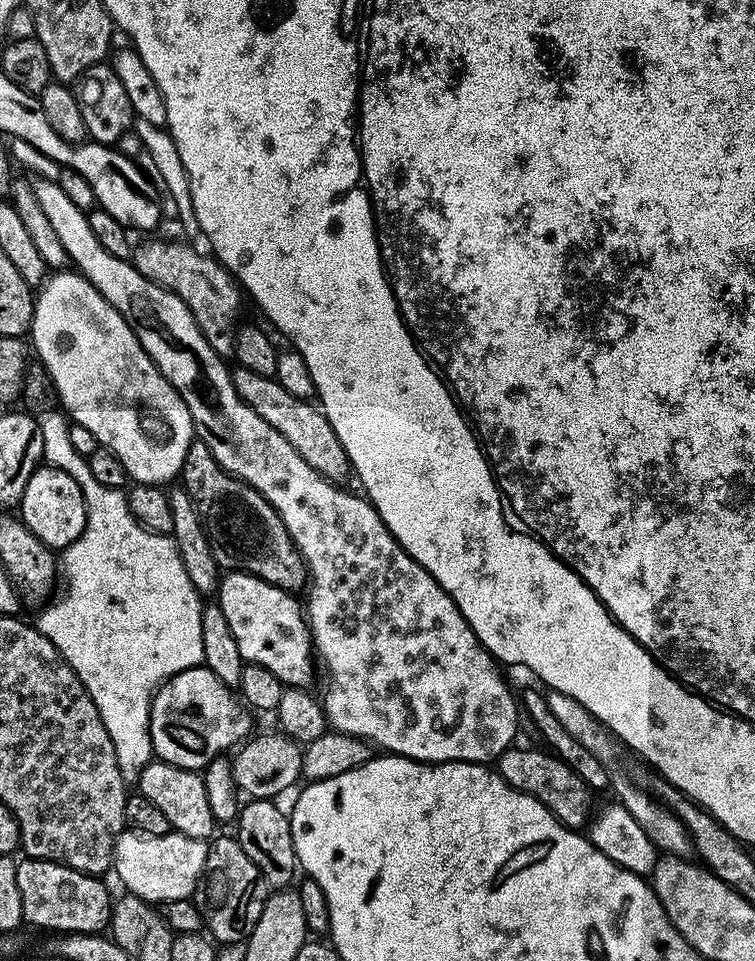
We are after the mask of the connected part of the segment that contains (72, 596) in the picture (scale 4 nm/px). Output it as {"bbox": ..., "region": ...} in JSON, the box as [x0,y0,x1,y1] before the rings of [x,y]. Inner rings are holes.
{"bbox":[38,410,204,778],"region":[[[60,410],[45,412],[39,417],[39,421],[42,446],[44,447],[44,460],[51,467],[70,474],[74,478],[74,482],[78,482],[86,502],[87,524],[79,539],[59,553],[58,568],[62,575],[62,588],[64,584],[64,597],[57,604],[49,603],[43,609],[45,612],[40,616],[38,627],[40,633],[46,638],[50,638],[50,642],[60,651],[60,657],[72,667],[74,674],[78,674],[78,678],[82,682],[82,686],[86,686],[90,698],[94,698],[94,706],[98,706],[98,714],[102,714],[102,726],[106,726],[106,734],[110,734],[110,738],[114,742],[114,754],[118,758],[120,773],[125,778],[136,778],[139,777],[140,771],[147,764],[153,763],[154,760],[152,739],[150,738],[150,706],[152,705],[152,698],[156,694],[156,689],[174,674],[178,674],[182,670],[201,667],[204,663],[204,655],[202,654],[202,596],[186,575],[186,566],[182,566],[182,558],[176,549],[175,540],[171,536],[159,536],[157,532],[143,528],[134,518],[134,514],[130,514],[127,495],[119,488],[102,486],[102,482],[97,482],[94,474],[90,474],[88,458],[78,454],[78,450],[74,450],[74,446],[70,443],[69,421],[66,419],[65,413]]]}

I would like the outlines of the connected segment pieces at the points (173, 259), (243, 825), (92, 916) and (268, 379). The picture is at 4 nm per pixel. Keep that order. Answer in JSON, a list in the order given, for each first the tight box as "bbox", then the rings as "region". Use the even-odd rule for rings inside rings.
[{"bbox":[130,240,242,358],"region":[[[148,240],[145,244],[138,245],[137,243],[135,245],[130,259],[147,280],[170,290],[178,298],[182,298],[182,302],[186,302],[190,314],[194,314],[194,318],[198,322],[208,345],[220,356],[228,358],[236,351],[236,333],[238,331],[236,319],[240,316],[240,296],[242,297],[242,292],[232,273],[219,260],[211,255],[208,256],[195,252],[188,244],[175,244],[172,240]]]},{"bbox":[234,799,298,890],"region":[[[249,799],[241,807],[240,815],[234,821],[234,835],[246,850],[246,858],[258,866],[265,884],[272,890],[284,890],[298,873],[298,861],[294,850],[294,838],[292,837],[292,821],[289,813],[279,808],[275,799],[254,800]]]},{"bbox":[16,858,113,934],"region":[[[24,858],[16,865],[18,874],[18,894],[22,898],[23,923],[36,928],[49,928],[55,934],[100,934],[109,927],[112,914],[113,897],[108,897],[108,888],[101,877],[88,876],[65,864],[49,860]]]},{"bbox":[231,366,350,486],"region":[[[236,366],[231,369],[234,390],[238,390],[240,397],[244,399],[244,404],[262,418],[262,422],[270,422],[298,454],[302,454],[302,459],[314,470],[318,470],[320,476],[325,476],[333,484],[340,486],[344,479],[350,476],[350,465],[348,455],[338,442],[338,434],[334,434],[334,426],[324,417],[323,411],[315,403],[307,400],[294,398],[294,394],[289,394],[287,390],[282,390],[282,386],[271,376],[264,376],[254,370]]]}]

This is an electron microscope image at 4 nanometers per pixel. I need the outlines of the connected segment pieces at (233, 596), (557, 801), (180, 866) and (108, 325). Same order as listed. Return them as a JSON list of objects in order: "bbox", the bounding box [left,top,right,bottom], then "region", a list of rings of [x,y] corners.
[{"bbox":[218,570,314,686],"region":[[[243,570],[229,571],[218,585],[220,609],[222,614],[226,614],[226,623],[234,633],[234,642],[238,642],[238,654],[242,654],[244,661],[266,666],[266,670],[270,670],[270,674],[277,676],[286,686],[308,686],[312,680],[312,660],[314,664],[312,633],[301,605],[299,608],[292,596],[295,595],[289,594],[283,588],[275,588]]]},{"bbox":[494,746,594,829],"region":[[[516,746],[505,747],[508,749],[497,758],[496,764],[494,763],[495,771],[514,790],[542,802],[542,806],[546,806],[546,810],[550,810],[550,814],[557,816],[567,828],[583,829],[594,812],[594,793],[586,786],[586,782],[582,782],[582,778],[574,774],[572,767],[551,751],[539,752],[536,748],[512,747]]]},{"bbox":[112,830,208,902],"region":[[[125,830],[116,840],[112,855],[114,873],[125,884],[131,895],[144,901],[167,902],[187,900],[197,891],[200,878],[204,874],[208,844],[171,830],[165,836],[148,836],[137,831]]]},{"bbox":[30,270,194,486],"region":[[[60,270],[47,277],[35,297],[30,344],[57,388],[63,411],[75,423],[86,426],[99,447],[109,448],[135,483],[164,486],[167,480],[183,473],[186,450],[190,450],[194,439],[190,410],[146,354],[122,314],[102,298],[91,282],[72,270]]]}]

